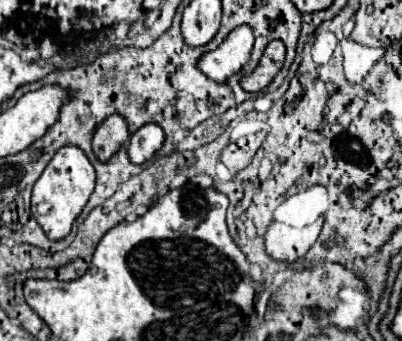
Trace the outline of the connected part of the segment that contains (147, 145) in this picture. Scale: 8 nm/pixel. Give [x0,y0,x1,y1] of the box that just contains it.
[128,124,164,164]

